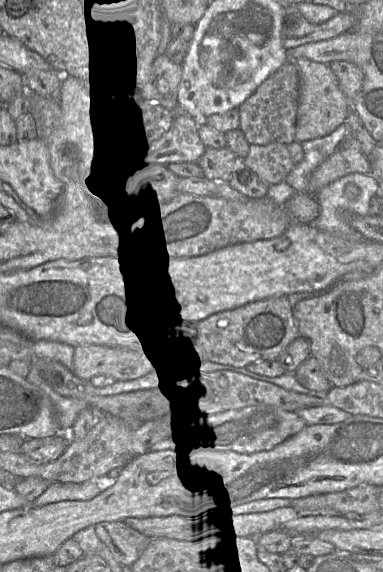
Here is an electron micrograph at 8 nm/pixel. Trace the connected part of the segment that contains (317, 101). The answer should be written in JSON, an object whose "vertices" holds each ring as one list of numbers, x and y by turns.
{"vertices":[[299,58,294,60,299,75,299,106,297,110,295,141,317,139,329,135,347,121,351,102,341,90,330,66]]}

